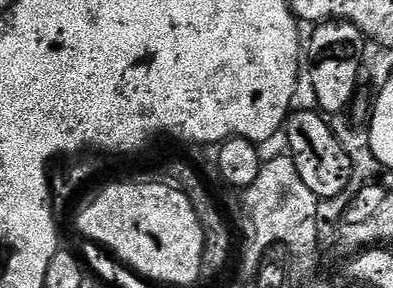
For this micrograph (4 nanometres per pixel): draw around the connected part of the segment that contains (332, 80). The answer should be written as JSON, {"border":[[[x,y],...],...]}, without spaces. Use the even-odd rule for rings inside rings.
{"border":[[[327,21],[317,24],[308,43],[308,73],[317,108],[326,115],[351,106],[357,96],[358,79],[364,59],[366,38],[347,21]]]}

